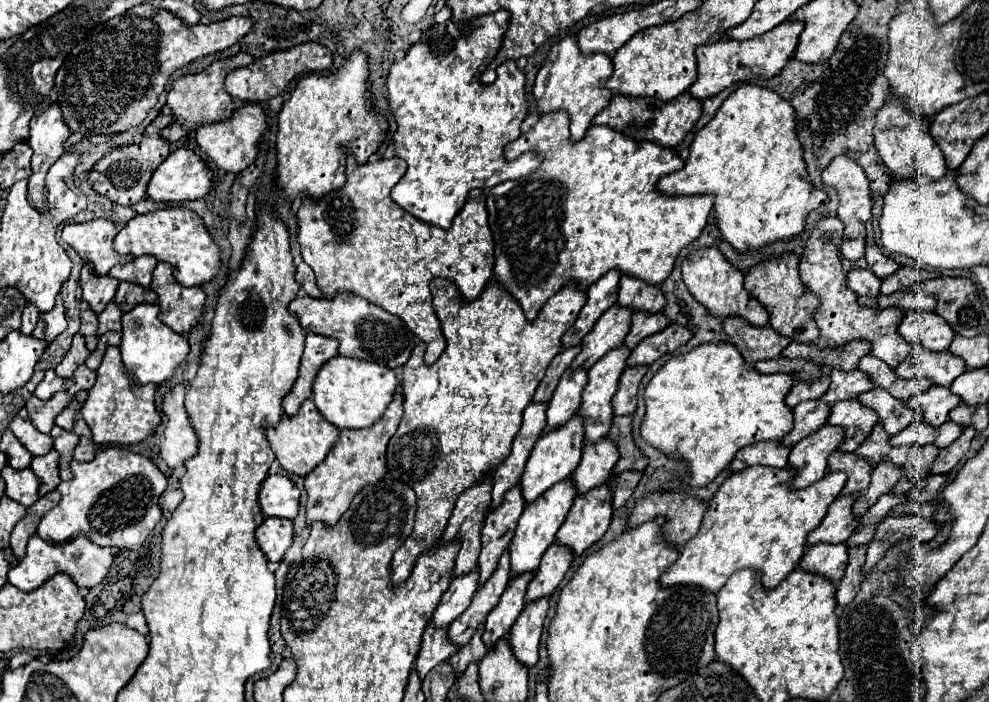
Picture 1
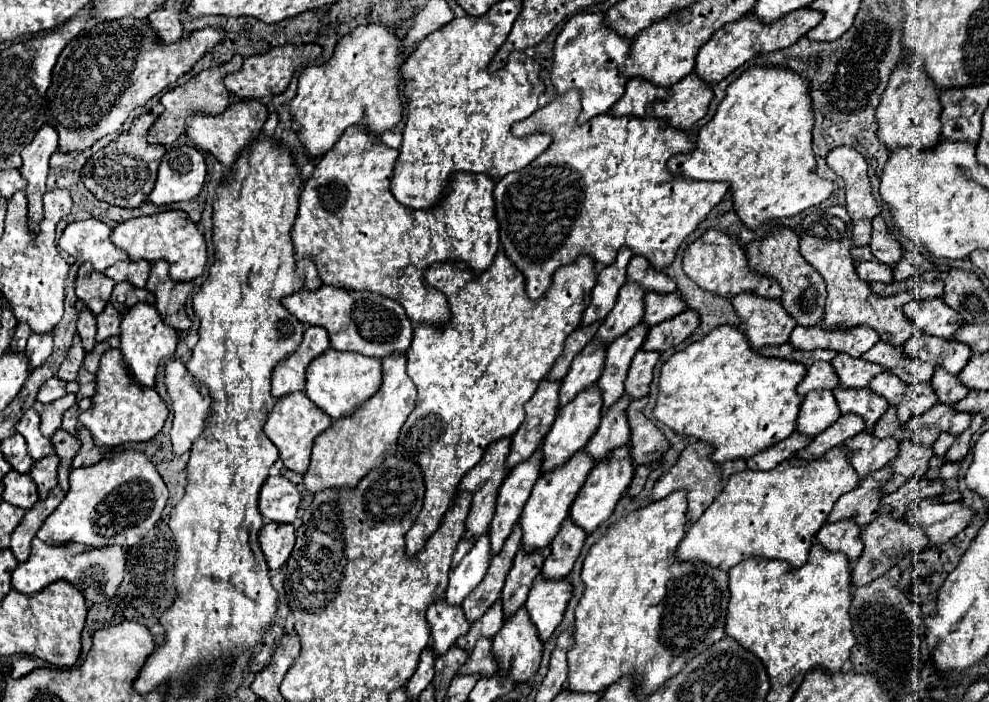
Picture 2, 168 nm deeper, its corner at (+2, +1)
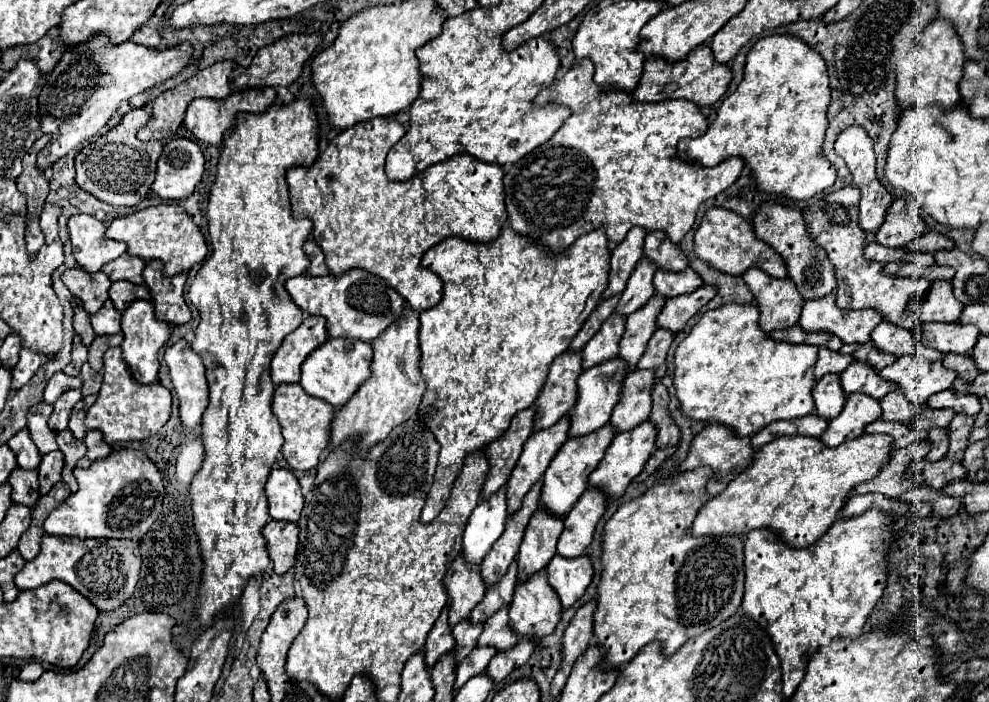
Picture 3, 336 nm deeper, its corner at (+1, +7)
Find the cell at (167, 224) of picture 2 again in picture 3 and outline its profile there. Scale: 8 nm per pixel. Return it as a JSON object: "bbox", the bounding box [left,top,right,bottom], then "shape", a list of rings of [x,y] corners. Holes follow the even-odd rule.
{"bbox":[106,203,208,277],"shape":[[[162,203],[156,207],[146,207],[142,211],[130,213],[126,217],[116,217],[106,229],[106,237],[114,241],[124,241],[128,245],[128,255],[136,255],[144,261],[160,259],[164,263],[166,277],[190,271],[196,263],[202,263],[204,257],[208,255],[202,231],[194,225],[186,209],[174,203]]]}

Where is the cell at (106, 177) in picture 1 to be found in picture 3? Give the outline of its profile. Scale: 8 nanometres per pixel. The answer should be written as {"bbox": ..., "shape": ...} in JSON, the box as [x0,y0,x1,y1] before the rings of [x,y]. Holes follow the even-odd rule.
{"bbox":[76,109,162,207],"shape":[[[132,109],[124,115],[122,123],[110,129],[106,135],[96,139],[94,143],[82,147],[76,155],[76,183],[96,199],[110,203],[114,207],[134,207],[142,199],[146,199],[150,185],[154,183],[156,175],[156,161],[162,153],[160,141],[140,141],[136,133],[148,123],[150,115],[144,109]]]}

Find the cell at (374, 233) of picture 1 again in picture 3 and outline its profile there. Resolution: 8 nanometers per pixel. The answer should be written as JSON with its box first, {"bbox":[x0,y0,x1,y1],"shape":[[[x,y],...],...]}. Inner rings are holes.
{"bbox":[286,117,504,311],"shape":[[[374,117],[352,125],[330,141],[326,151],[310,167],[292,167],[286,175],[288,193],[294,217],[308,217],[312,221],[312,237],[320,245],[326,265],[332,275],[342,275],[350,269],[364,269],[390,283],[414,311],[426,311],[442,299],[442,279],[420,265],[422,255],[448,237],[460,237],[472,243],[494,241],[504,223],[504,171],[498,163],[482,163],[470,155],[456,155],[446,163],[418,173],[406,183],[394,183],[384,173],[384,159],[388,151],[402,139],[406,129],[386,117]]]}

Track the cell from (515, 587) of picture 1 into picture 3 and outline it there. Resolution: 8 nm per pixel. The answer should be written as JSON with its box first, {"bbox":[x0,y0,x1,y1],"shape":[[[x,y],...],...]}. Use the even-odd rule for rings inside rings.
{"bbox":[516,511,562,583],"shape":[[[542,511],[532,515],[516,559],[518,583],[528,581],[534,573],[542,571],[546,563],[556,555],[558,533],[562,529],[562,519],[550,519],[550,515],[542,515]]]}

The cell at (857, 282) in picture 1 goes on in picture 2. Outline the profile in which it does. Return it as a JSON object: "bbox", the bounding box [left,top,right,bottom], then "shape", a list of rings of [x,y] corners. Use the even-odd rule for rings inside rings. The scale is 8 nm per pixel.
{"bbox":[857,261,891,283],"shape":[[[861,261],[857,265],[857,275],[867,281],[867,283],[873,283],[873,281],[883,281],[883,283],[889,283],[891,281],[891,267],[887,265],[881,265],[879,261]]]}

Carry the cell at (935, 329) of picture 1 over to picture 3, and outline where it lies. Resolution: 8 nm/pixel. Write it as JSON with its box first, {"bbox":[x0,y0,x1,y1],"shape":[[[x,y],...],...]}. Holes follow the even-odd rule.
{"bbox":[920,281,964,323],"shape":[[[934,281],[924,305],[920,307],[920,321],[954,323],[960,319],[962,309],[964,305],[958,303],[950,291],[950,281]]]}

